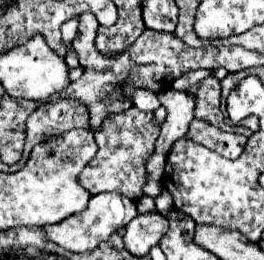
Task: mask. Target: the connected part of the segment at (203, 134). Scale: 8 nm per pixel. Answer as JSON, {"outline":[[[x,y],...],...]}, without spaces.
{"outline":[[[194,119],[188,133],[186,133],[188,139],[216,151],[218,155],[222,157],[228,157],[228,159],[236,159],[240,157],[244,145],[246,145],[246,137],[244,135],[238,135],[238,133],[226,133],[218,127],[212,127],[208,125],[206,121],[202,119]]]}

